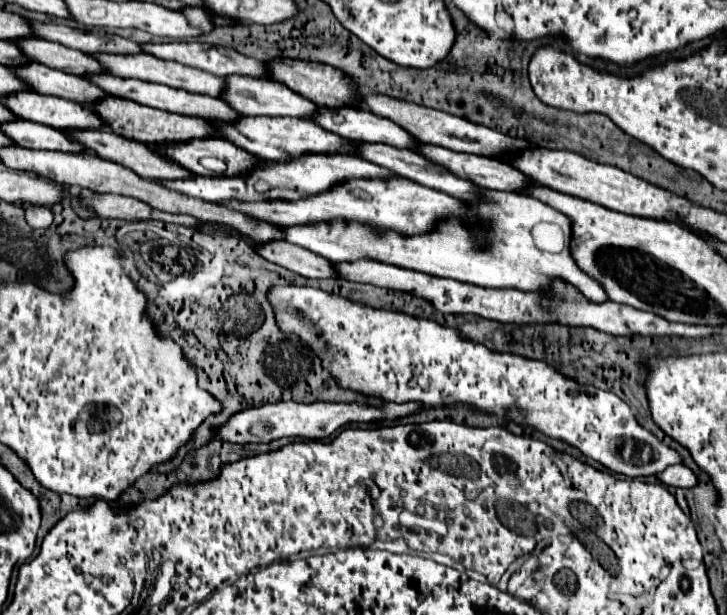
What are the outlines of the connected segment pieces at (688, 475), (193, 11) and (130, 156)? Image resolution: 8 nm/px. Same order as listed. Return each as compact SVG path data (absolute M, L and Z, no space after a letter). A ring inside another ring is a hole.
M672 465L664 473L660 473L658 477L666 485L674 485L674 487L690 489L690 487L696 487L698 485L698 475L692 469L688 469L686 465Z
M188 7L188 9L184 9L184 15L188 17L188 21L192 21L192 25L198 25L204 31L204 35L208 35L214 29L210 23L210 15L204 9Z
M92 129L92 131L68 131L68 135L74 139L74 141L80 141L86 149L90 151L96 151L96 155L108 159L108 161L114 161L114 163L120 163L128 169L132 169L134 173L138 173L140 177L144 179L160 179L160 181L174 181L174 179L188 179L188 177L194 177L194 173L188 173L188 169L184 169L182 165L172 165L172 161L164 161L164 157L160 157L160 153L156 153L150 145L144 145L140 141L132 141L132 139L126 139L126 137L120 137L116 133L108 133L108 131L98 131L98 129Z

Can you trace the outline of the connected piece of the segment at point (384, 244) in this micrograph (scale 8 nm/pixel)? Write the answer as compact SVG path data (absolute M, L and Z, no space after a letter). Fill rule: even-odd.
M484 191L484 203L470 205L484 217L484 221L492 221L492 233L490 233L490 249L478 251L472 247L472 239L468 239L468 229L456 221L442 221L432 233L426 233L424 237L402 237L398 233L372 233L366 225L344 225L344 221L320 223L320 225L302 225L302 227L286 227L286 239L290 243L296 243L300 247L306 247L318 255L324 255L336 263L342 261L380 261L386 265L396 265L402 269L414 269L420 273L428 273L434 277L446 277L456 279L462 283L478 285L478 287L492 287L492 289L518 289L526 293L540 293L550 295L552 283L556 279L568 281L572 287L576 287L588 301L604 303L608 301L608 295L604 287L592 279L588 273L584 273L576 261L570 255L570 235L572 235L572 221L552 209L550 205L534 199L524 197L518 193L502 193L502 191ZM538 223L556 223L564 235L566 235L566 247L562 253L546 253L536 247L532 229Z

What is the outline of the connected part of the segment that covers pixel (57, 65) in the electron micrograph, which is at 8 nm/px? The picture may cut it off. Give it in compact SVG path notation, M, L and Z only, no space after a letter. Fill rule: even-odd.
M22 39L18 41L20 49L28 53L28 57L36 63L42 63L52 69L60 69L64 73L82 75L82 73L104 73L106 69L92 57L76 49L68 49L60 43L44 41L44 39Z

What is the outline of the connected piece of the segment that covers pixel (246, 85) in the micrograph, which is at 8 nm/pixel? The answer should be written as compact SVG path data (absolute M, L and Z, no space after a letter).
M232 75L226 77L226 91L222 97L232 109L244 115L268 115L268 117L298 117L298 119L312 119L318 105L310 99L302 97L300 93L294 93L284 83L272 81L272 79L252 79L252 77L240 77Z

